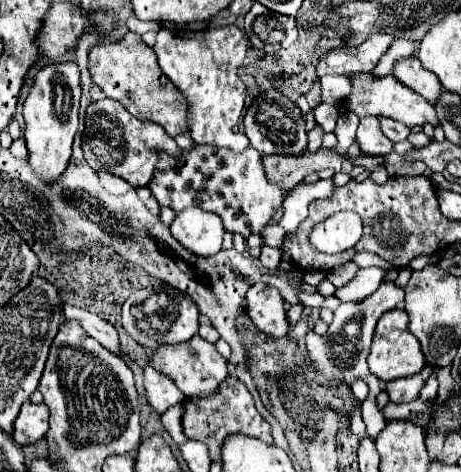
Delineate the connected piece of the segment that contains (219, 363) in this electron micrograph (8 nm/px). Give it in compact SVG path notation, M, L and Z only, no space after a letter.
M194 335L186 343L176 343L176 345L162 345L152 353L150 365L160 371L162 375L170 377L174 385L186 395L186 397L206 397L214 393L214 387L228 375L226 361L220 357L216 347L208 341L204 341L200 335Z

